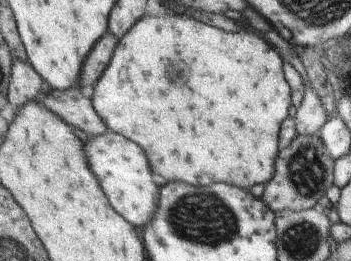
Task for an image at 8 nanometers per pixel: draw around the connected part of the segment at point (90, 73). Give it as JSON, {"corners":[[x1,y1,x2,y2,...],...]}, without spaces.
{"corners":[[108,32,100,38,99,43,95,45,91,55,84,63,83,72,80,73,80,86,96,85,96,82,104,75,106,68,109,66,118,42,118,37]]}

